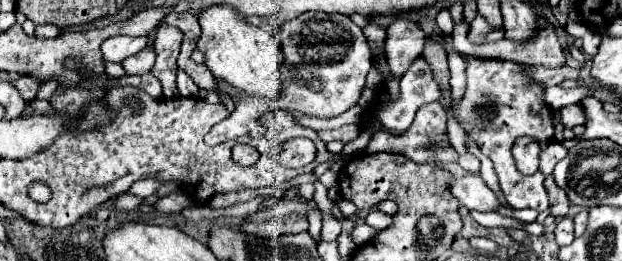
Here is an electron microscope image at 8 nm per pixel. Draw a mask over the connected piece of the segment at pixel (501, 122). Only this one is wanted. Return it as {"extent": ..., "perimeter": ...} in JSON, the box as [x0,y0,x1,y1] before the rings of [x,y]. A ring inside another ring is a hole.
{"extent":[450,57,554,209],"perimeter":[[[466,57],[466,75],[468,87],[460,103],[450,105],[456,121],[462,125],[464,131],[478,143],[480,151],[488,155],[494,163],[496,175],[500,179],[500,187],[504,197],[512,209],[548,209],[548,195],[544,191],[544,175],[538,171],[536,175],[522,175],[516,169],[512,157],[512,145],[518,137],[530,135],[542,139],[548,145],[554,139],[554,125],[552,125],[552,111],[542,101],[544,89],[532,81],[528,81],[524,69],[514,61],[502,59],[474,59]]]}

